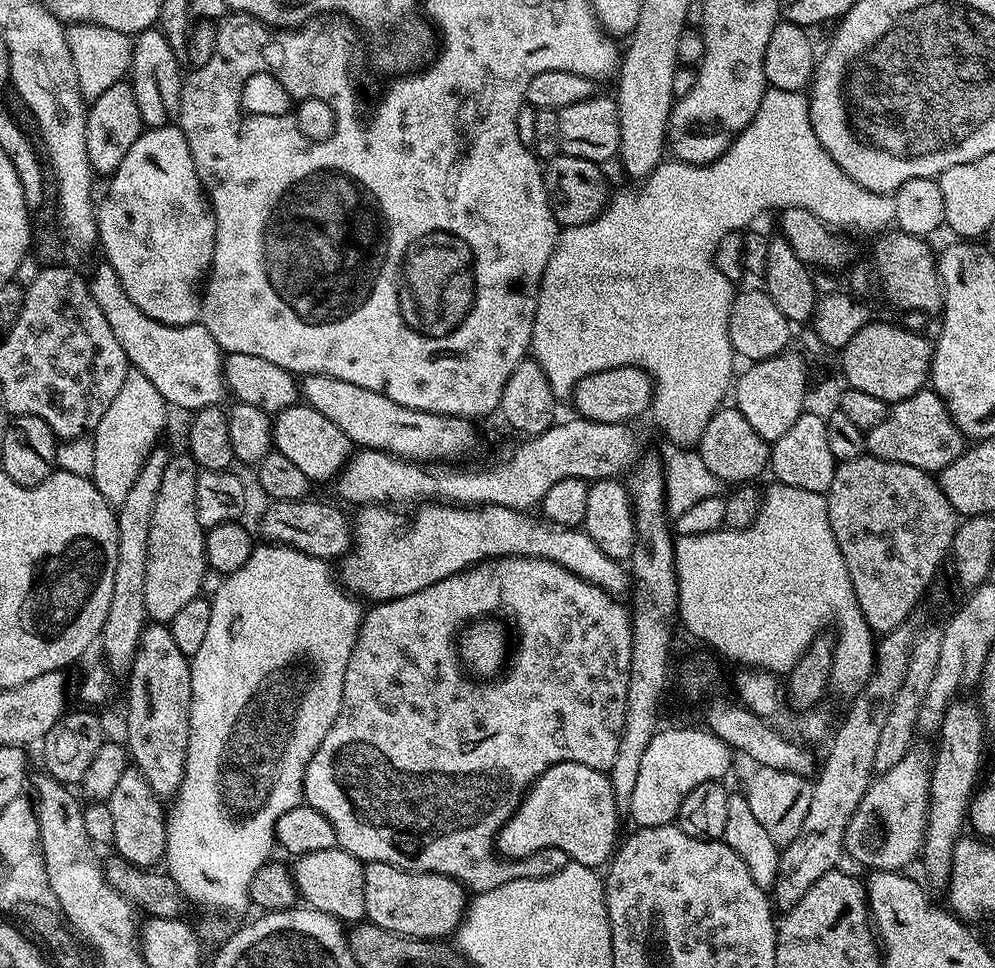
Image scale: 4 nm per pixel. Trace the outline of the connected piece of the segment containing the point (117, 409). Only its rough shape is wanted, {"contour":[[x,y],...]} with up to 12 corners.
{"contour":[[131,367],[92,434],[91,479],[125,500],[168,405]]}

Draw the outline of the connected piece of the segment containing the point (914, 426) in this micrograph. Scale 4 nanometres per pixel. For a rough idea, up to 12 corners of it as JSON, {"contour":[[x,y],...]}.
{"contour":[[931,387],[864,437],[867,455],[938,474],[965,450]]}

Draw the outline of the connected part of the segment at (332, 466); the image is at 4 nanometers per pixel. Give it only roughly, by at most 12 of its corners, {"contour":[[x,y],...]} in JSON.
{"contour":[[303,402],[275,413],[275,451],[313,482],[339,476],[354,445]]}

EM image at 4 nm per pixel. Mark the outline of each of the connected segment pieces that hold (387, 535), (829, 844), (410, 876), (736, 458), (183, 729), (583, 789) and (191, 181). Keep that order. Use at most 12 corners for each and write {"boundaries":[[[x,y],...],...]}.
{"boundaries":[[[493,504],[361,507],[338,579],[368,602],[497,556],[613,594],[629,569],[580,528]],[[917,625],[876,645],[876,667],[811,781],[810,811],[780,853],[777,909],[845,855],[874,776],[882,722]],[[364,865],[367,923],[451,937],[470,903],[442,874]],[[734,406],[698,437],[706,470],[744,486],[769,467],[763,440]],[[152,622],[126,677],[131,763],[175,797],[192,666]],[[558,762],[496,835],[599,869],[621,835],[607,772]],[[180,127],[148,128],[99,201],[130,302],[200,320],[216,219]]]}

